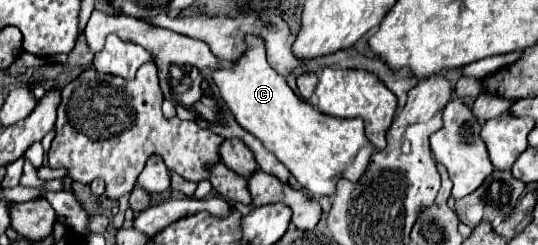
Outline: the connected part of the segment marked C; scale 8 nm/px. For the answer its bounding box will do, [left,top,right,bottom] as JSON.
[214,35,374,197]

